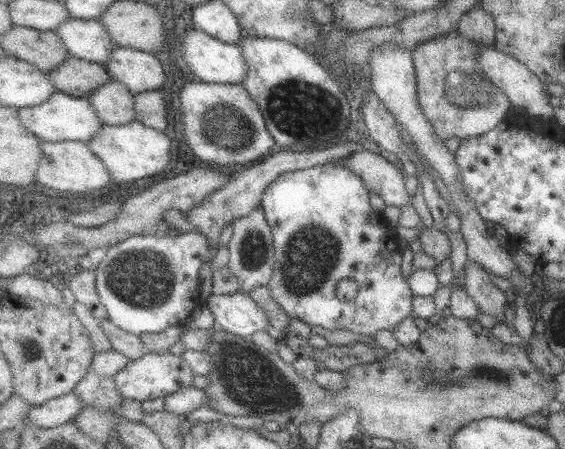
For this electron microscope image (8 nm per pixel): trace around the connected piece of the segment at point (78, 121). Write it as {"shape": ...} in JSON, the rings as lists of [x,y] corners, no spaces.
{"shape":[[[59,91],[50,101],[36,107],[20,109],[26,128],[44,142],[92,141],[105,128],[105,121],[88,98],[73,97]]]}

